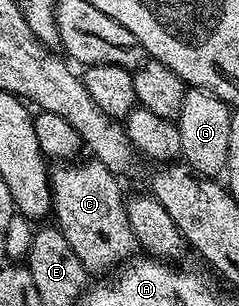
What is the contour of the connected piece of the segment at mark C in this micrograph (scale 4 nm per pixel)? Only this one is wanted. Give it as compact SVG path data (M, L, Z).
M95 160L80 161L57 165L60 167L51 171L54 222L89 272L96 275L103 270L115 271L138 250L138 243L124 207L126 194L120 191L121 179L112 174L106 164Z

